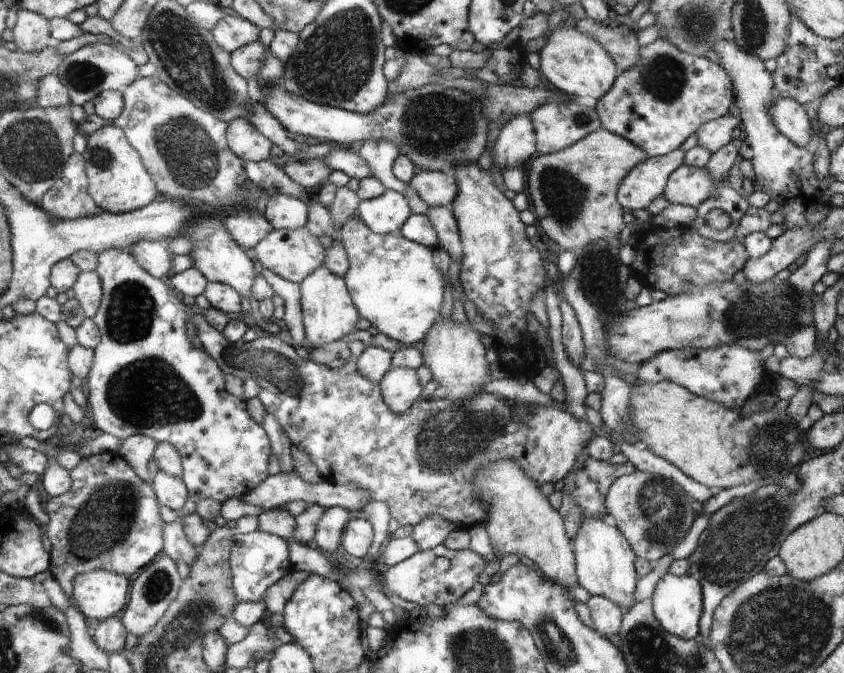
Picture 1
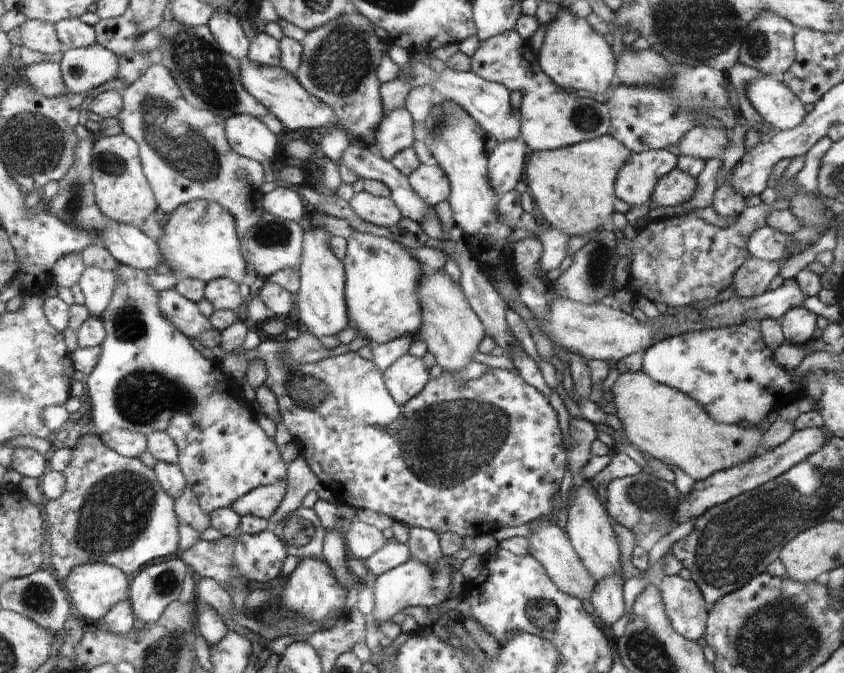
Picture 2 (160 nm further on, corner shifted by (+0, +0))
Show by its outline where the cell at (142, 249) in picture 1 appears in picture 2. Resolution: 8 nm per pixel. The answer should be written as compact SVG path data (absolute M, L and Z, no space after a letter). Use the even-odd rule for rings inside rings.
M95 136L80 139L75 146L75 162L72 163L67 174L59 180L59 191L50 200L50 211L54 213L64 224L72 228L82 229L98 242L106 247L110 254L122 265L135 269L152 272L161 270L161 256L156 240L142 233L135 225L119 223L106 217L95 203L95 186L92 180L92 149Z

